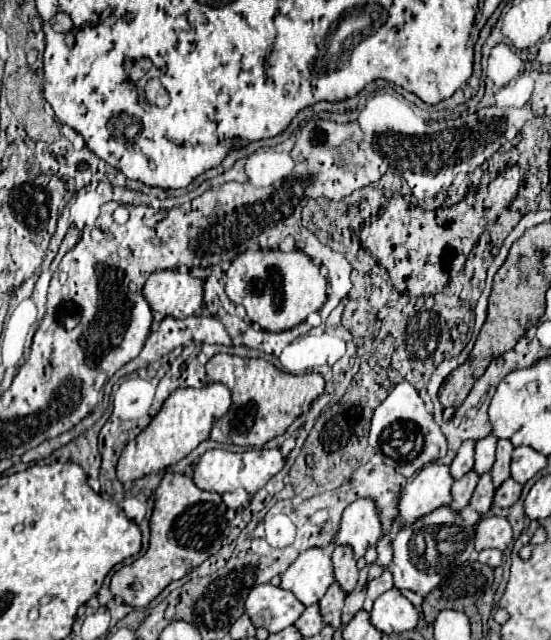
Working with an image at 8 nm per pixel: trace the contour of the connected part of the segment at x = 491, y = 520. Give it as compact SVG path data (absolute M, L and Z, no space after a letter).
M487 517L481 519L477 525L477 533L475 533L475 549L501 549L505 551L505 547L513 541L513 529L509 519L505 517Z

